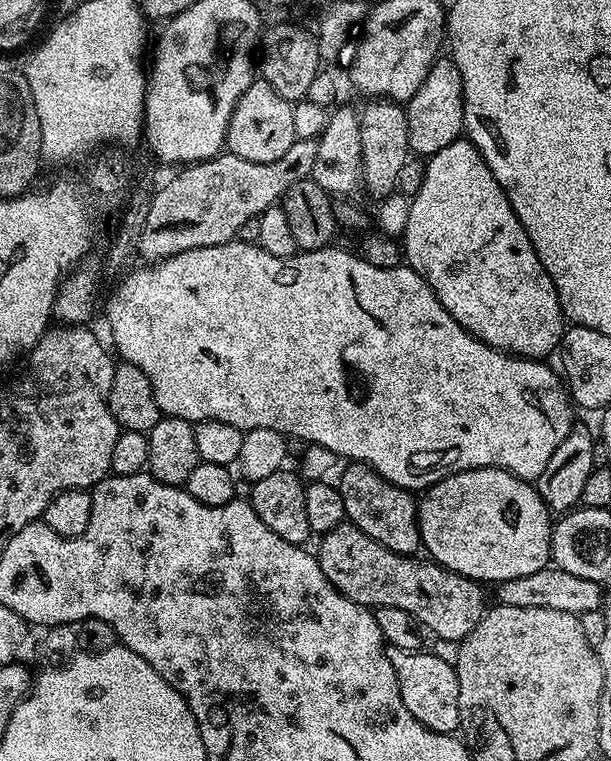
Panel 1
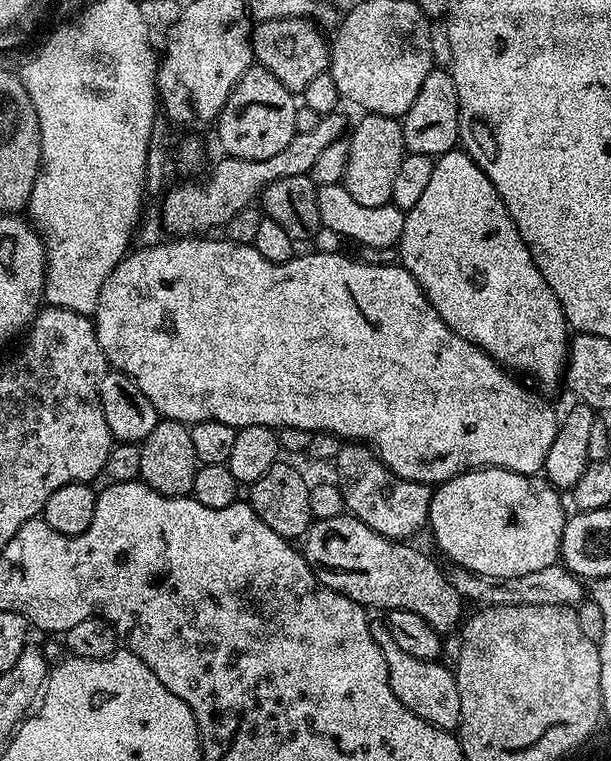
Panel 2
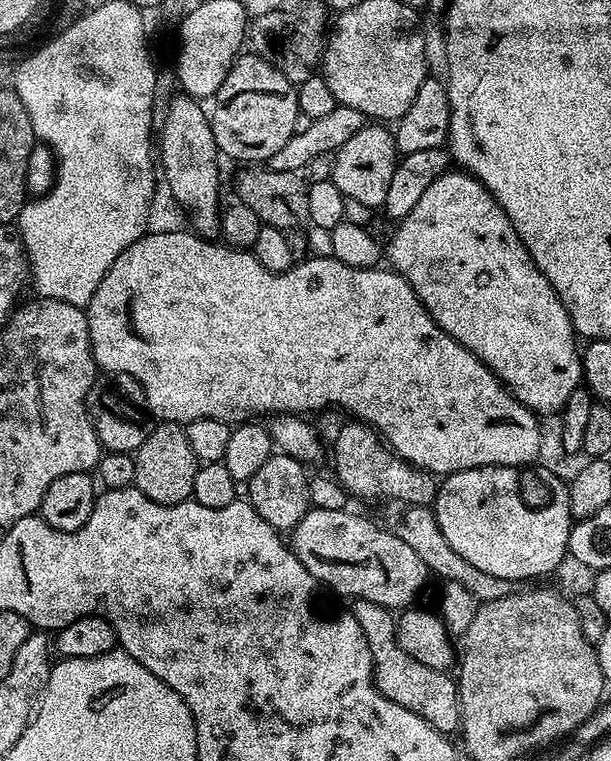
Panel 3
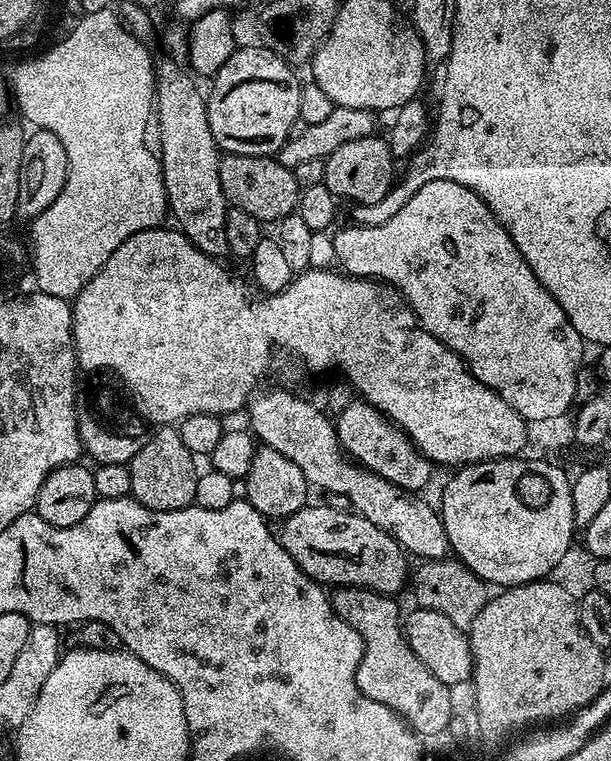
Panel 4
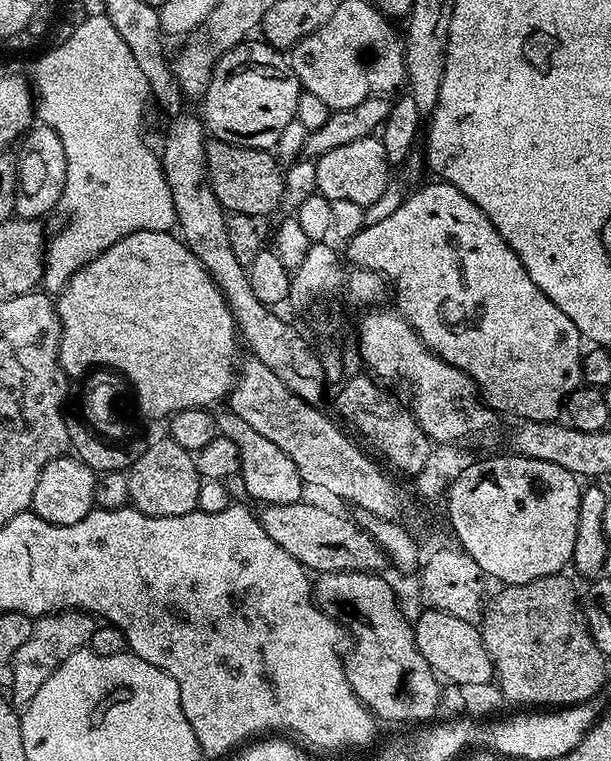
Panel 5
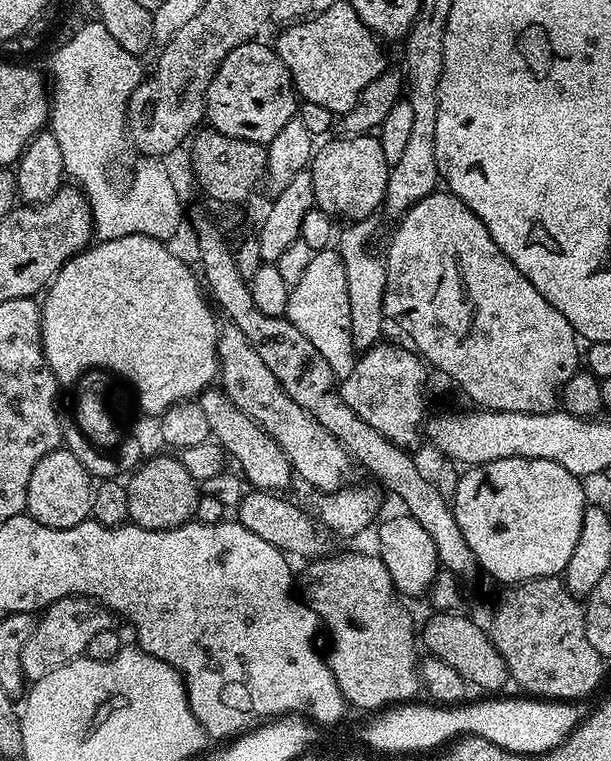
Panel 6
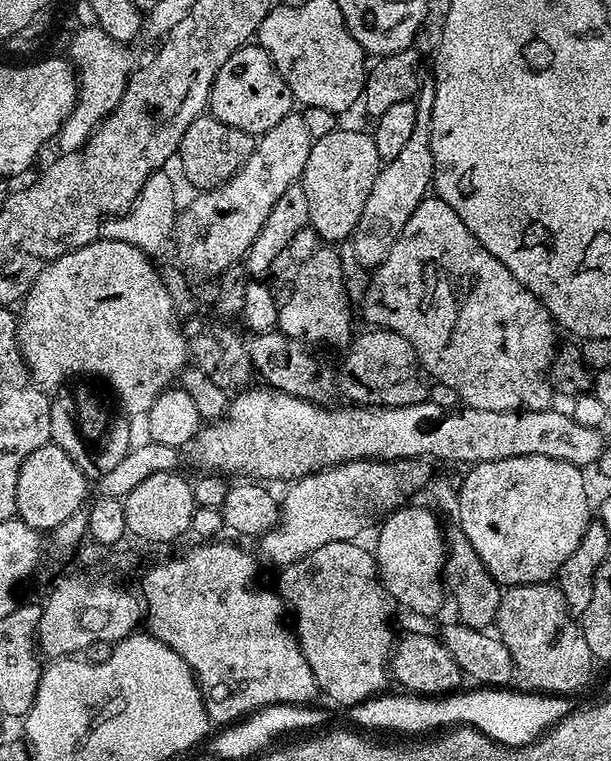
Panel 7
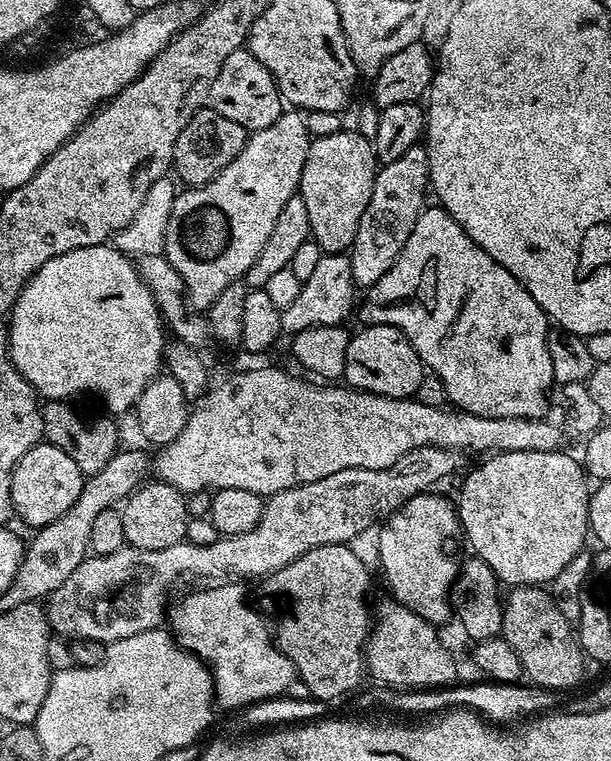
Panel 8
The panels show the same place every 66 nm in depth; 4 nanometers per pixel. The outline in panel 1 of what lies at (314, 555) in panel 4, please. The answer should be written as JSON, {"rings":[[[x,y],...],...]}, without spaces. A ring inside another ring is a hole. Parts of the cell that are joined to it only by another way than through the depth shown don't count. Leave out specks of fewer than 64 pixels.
{"rings":[[[343,522],[323,533],[319,540],[322,574],[326,574],[343,596],[373,610],[398,606],[398,610],[406,610],[421,629],[429,628],[440,640],[466,639],[489,607],[483,583],[427,559],[416,560],[420,558],[398,554],[374,542],[374,538],[362,534],[353,524]]]}

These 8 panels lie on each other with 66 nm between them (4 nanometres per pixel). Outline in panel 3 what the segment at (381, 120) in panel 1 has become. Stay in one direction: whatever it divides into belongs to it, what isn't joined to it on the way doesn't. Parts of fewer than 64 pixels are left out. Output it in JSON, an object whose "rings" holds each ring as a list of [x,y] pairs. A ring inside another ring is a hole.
{"rings":[[[368,122],[334,154],[331,180],[344,197],[354,198],[354,202],[376,210],[386,202],[386,190],[390,190],[390,178],[394,178],[397,163],[393,129],[380,122]]]}

